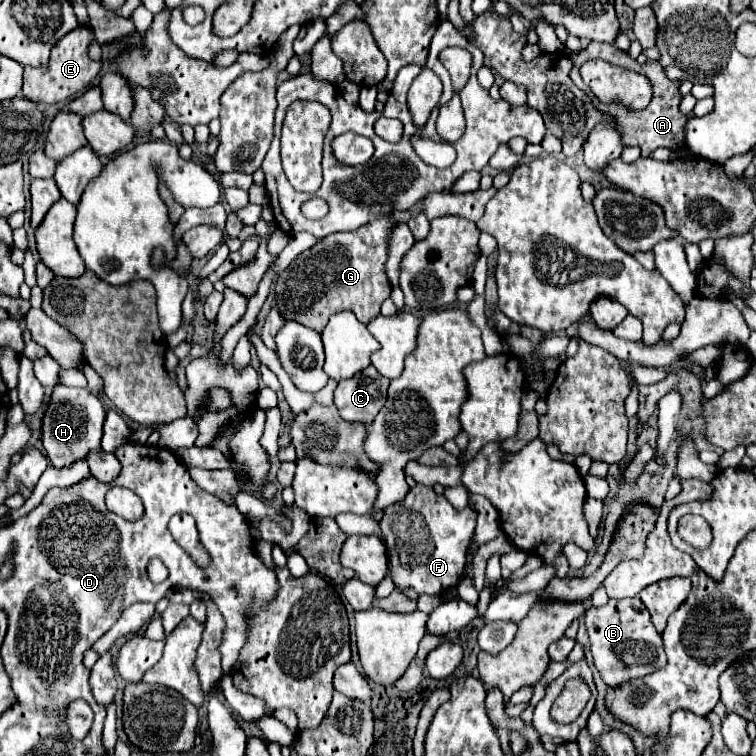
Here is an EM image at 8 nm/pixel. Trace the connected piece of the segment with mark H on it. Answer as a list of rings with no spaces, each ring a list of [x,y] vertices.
[[[56,386],[42,418],[42,446],[50,464],[56,468],[64,468],[74,464],[76,460],[86,460],[92,450],[100,450],[104,418],[106,410],[100,398],[90,390]]]

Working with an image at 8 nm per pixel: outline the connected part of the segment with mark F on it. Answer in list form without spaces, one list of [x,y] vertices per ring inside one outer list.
[[[418,484],[406,494],[404,502],[384,510],[380,528],[388,542],[390,576],[394,584],[398,588],[412,586],[418,594],[444,594],[456,586],[464,574],[466,550],[476,528],[476,510],[472,510],[472,506],[454,510],[444,496]]]

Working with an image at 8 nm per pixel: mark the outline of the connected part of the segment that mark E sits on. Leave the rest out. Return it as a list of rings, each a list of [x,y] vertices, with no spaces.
[[[82,24],[76,30],[68,32],[52,48],[52,56],[50,56],[48,66],[24,68],[22,96],[32,98],[36,102],[44,102],[44,104],[56,104],[56,102],[64,102],[64,100],[76,96],[78,92],[86,90],[88,86],[92,86],[92,82],[98,78],[98,74],[102,70],[102,60],[92,60],[88,56],[88,48],[90,48],[92,40],[94,40],[92,30]]]

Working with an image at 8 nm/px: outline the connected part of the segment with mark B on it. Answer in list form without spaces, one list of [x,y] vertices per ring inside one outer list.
[[[638,596],[634,598],[610,598],[606,606],[588,608],[584,614],[584,624],[588,630],[590,652],[594,656],[594,666],[600,672],[600,678],[608,686],[618,686],[626,680],[640,678],[664,666],[666,654],[662,646],[662,636],[650,622],[650,614]]]

